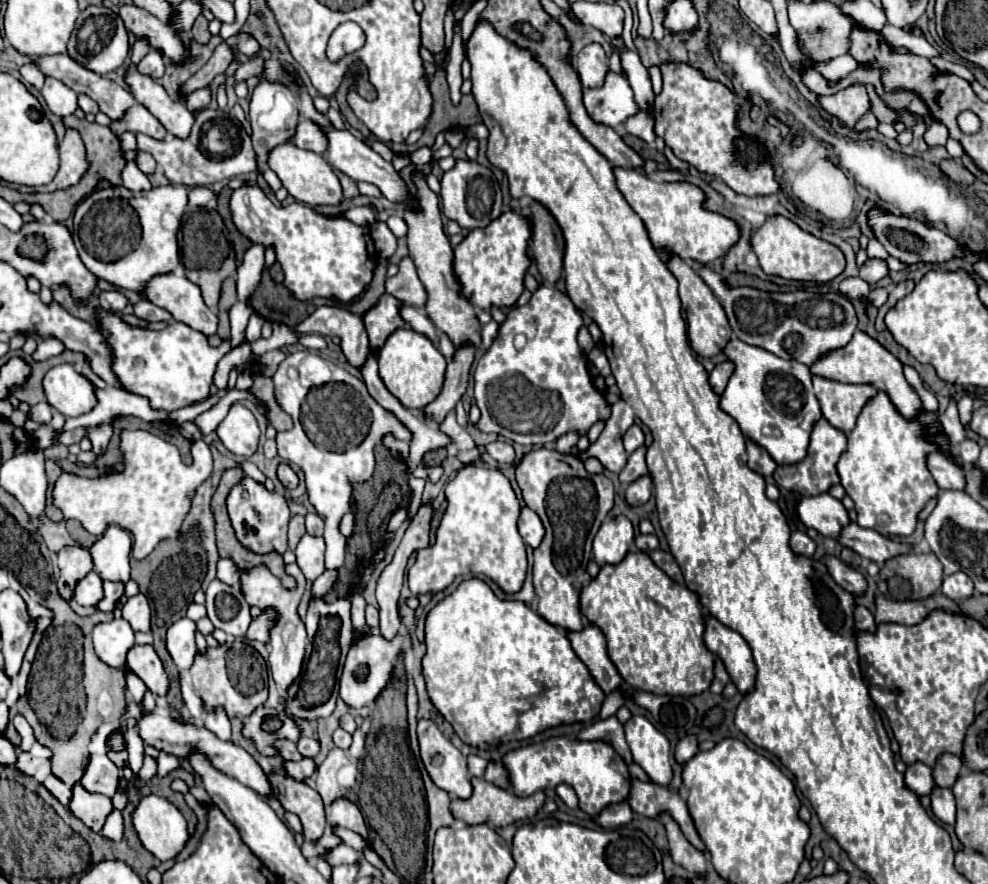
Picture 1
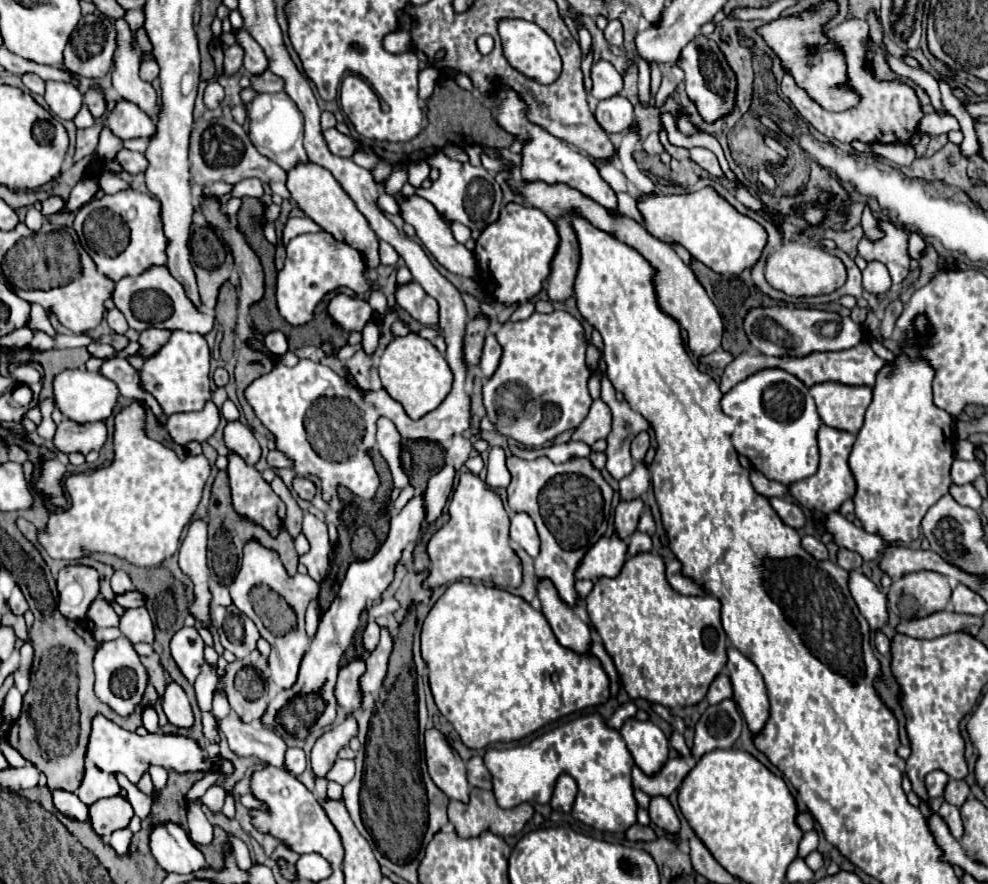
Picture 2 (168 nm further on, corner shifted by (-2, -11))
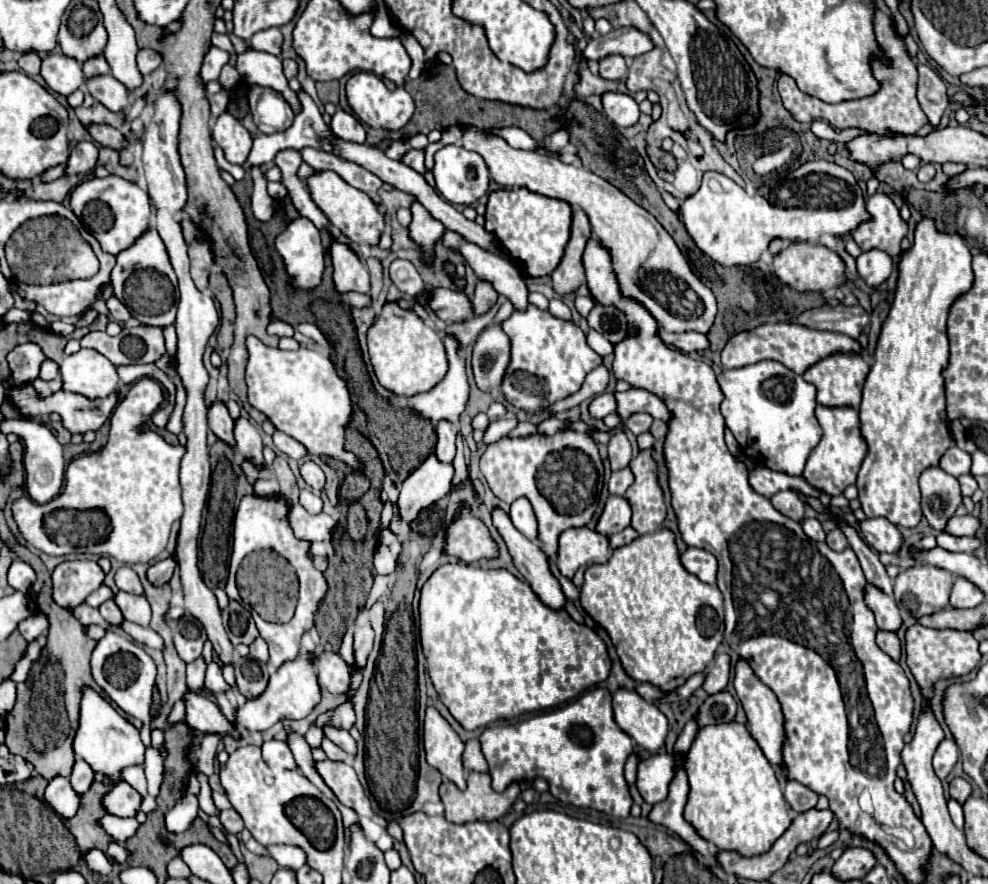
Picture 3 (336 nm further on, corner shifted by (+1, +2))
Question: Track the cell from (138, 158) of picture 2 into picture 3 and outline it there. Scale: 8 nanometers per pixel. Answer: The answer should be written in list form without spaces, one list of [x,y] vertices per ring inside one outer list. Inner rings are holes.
[[[90,125],[88,133],[92,135],[92,139],[104,147],[110,147],[114,151],[122,151],[130,145],[130,141],[126,139],[126,135],[114,127],[108,125]]]

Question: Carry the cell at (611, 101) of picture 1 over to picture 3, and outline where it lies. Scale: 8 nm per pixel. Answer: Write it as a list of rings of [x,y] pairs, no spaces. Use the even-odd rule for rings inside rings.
[[[606,91],[602,93],[602,113],[618,127],[630,127],[638,121],[640,109],[628,93]]]

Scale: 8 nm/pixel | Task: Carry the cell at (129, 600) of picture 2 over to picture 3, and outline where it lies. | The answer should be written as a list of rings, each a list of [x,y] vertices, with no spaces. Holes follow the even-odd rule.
[[[174,559],[158,561],[158,563],[154,563],[154,565],[146,571],[146,577],[148,577],[148,581],[150,581],[154,587],[162,587],[162,585],[166,585],[166,583],[170,581],[170,577],[172,577],[172,573],[174,573],[174,567],[176,567]]]

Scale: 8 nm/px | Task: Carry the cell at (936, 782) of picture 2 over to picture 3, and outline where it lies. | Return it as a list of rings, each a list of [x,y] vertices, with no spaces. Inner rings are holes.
[[[944,739],[938,745],[936,753],[934,753],[934,771],[936,771],[936,775],[938,775],[940,781],[944,781],[948,777],[948,773],[952,771],[956,759],[958,759],[958,747],[956,747],[956,743],[952,739]]]

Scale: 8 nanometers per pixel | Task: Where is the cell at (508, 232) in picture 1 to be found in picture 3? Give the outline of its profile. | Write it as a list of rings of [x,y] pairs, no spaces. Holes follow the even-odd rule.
[[[500,189],[490,193],[486,207],[484,229],[500,241],[500,247],[514,261],[524,263],[522,277],[544,277],[550,275],[570,237],[572,209],[560,199],[548,199],[528,189]]]

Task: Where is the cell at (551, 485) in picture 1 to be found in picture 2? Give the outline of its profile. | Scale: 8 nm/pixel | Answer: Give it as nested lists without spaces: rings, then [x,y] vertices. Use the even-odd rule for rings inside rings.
[[[509,456],[507,468],[511,472],[507,506],[511,512],[527,512],[541,538],[541,552],[535,558],[535,574],[537,578],[549,578],[561,600],[573,606],[577,600],[575,568],[587,548],[591,548],[591,544],[595,544],[607,530],[613,488],[589,458],[571,458],[563,464],[555,464],[547,456],[535,460]]]

